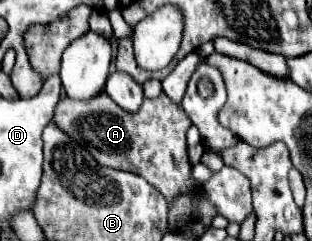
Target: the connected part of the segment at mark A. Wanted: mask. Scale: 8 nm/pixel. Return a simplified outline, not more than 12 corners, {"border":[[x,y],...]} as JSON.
{"border":[[105,92],[53,122],[101,166],[195,196],[191,120],[165,94],[139,114]]}

